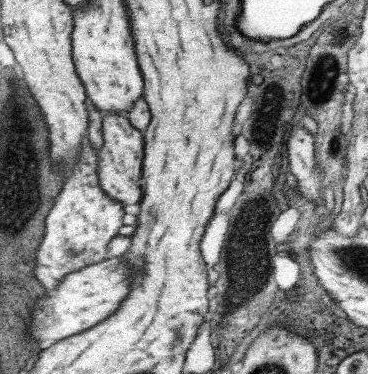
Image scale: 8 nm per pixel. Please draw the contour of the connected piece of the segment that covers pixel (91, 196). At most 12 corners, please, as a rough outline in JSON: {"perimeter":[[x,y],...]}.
{"perimeter":[[89,140],[56,198],[37,278],[56,289],[109,256],[123,204]]}

